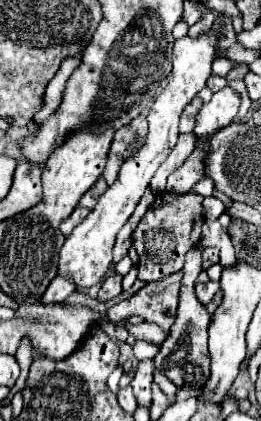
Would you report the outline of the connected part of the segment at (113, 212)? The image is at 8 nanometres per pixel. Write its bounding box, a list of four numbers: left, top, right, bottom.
[58,23,222,287]

